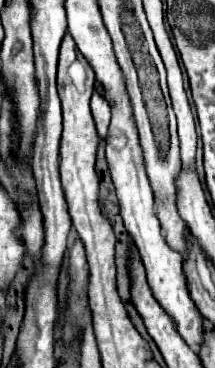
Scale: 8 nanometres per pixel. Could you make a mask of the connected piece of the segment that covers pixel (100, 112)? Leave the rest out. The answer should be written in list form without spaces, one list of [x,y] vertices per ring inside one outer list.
[[[100,94],[92,96],[92,116],[94,116],[94,122],[96,122],[98,136],[106,138],[108,124],[110,124],[110,104]]]

